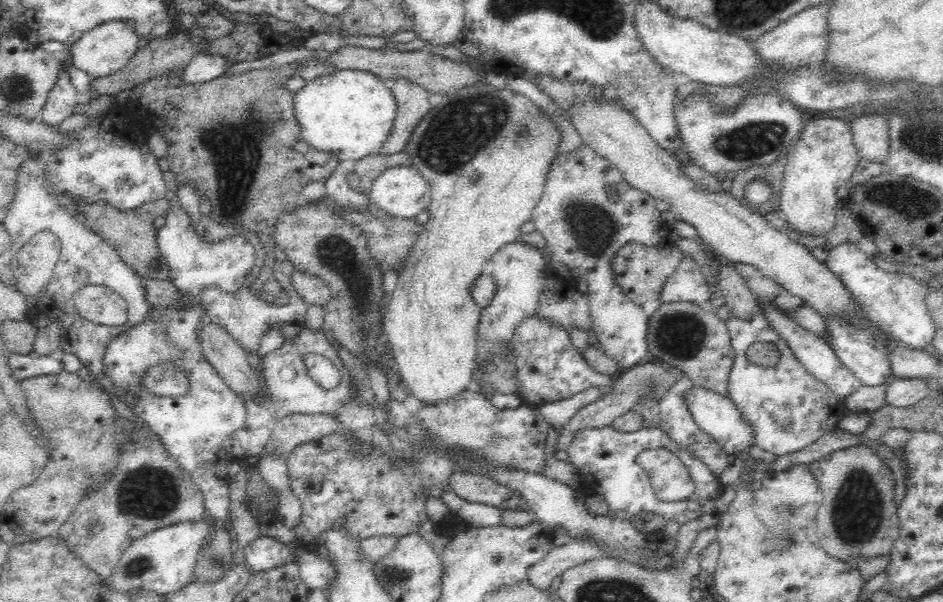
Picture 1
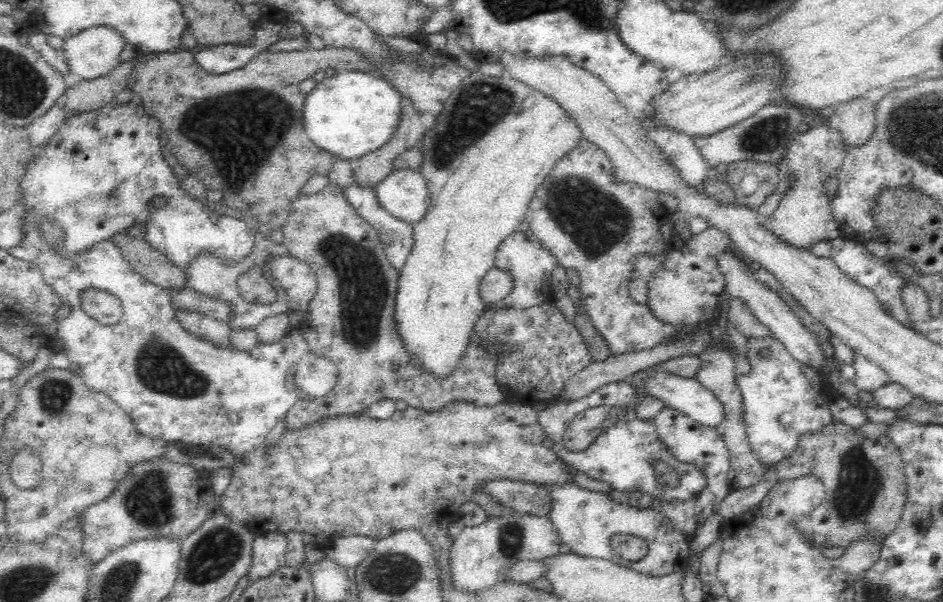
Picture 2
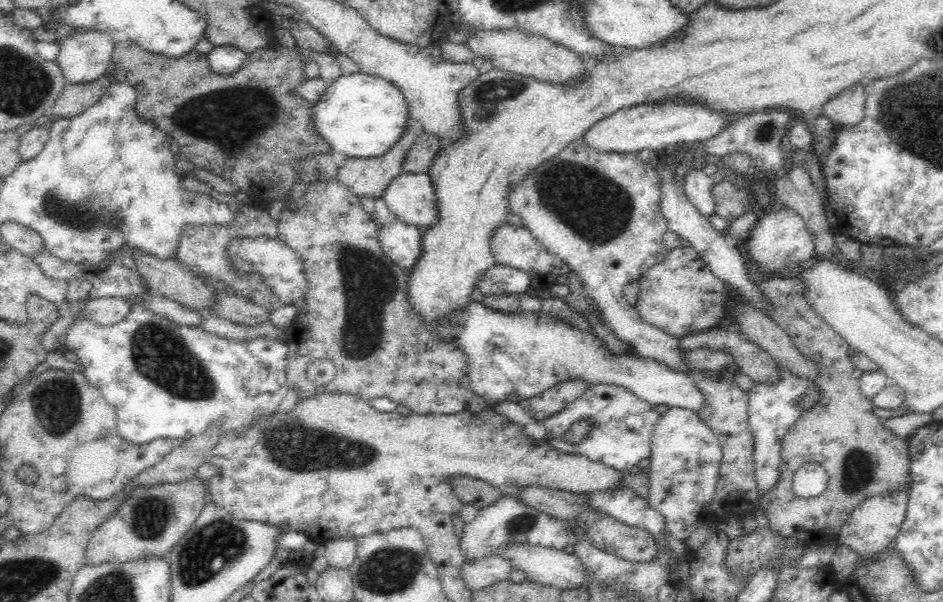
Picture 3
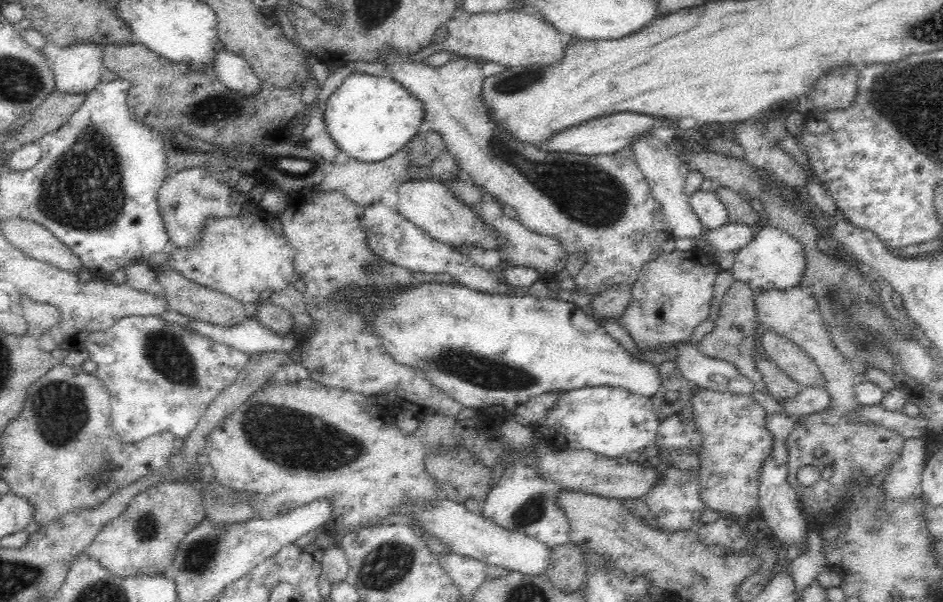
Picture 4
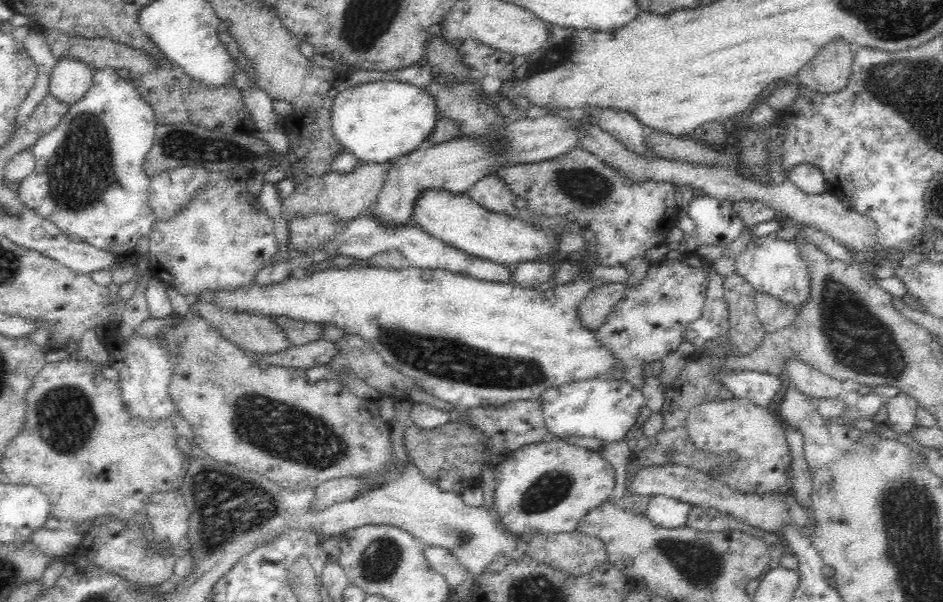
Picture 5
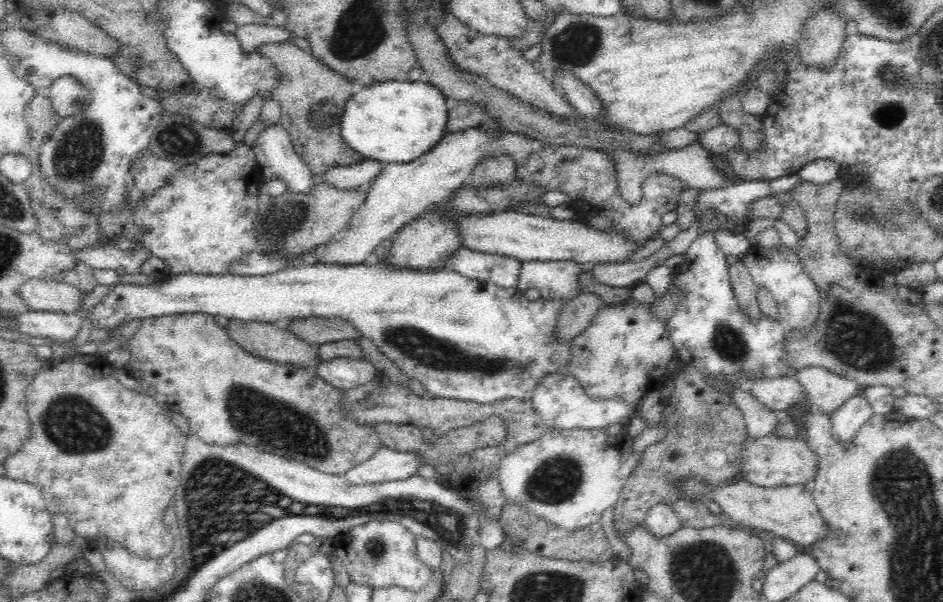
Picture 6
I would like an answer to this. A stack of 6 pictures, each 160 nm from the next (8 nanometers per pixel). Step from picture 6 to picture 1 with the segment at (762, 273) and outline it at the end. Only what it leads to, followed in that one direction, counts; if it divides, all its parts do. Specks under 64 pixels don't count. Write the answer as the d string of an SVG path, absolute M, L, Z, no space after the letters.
M814 118L806 122L800 137L789 147L779 198L780 212L789 224L803 235L822 236L831 232L840 200L836 191L847 185L861 161L853 141L849 122L838 118Z

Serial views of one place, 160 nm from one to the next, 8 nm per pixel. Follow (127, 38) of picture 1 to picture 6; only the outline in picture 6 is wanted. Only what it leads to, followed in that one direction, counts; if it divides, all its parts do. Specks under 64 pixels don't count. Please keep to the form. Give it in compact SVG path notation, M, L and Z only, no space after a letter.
M69 74L55 78L48 89L48 97L60 118L76 115L90 104L89 90Z

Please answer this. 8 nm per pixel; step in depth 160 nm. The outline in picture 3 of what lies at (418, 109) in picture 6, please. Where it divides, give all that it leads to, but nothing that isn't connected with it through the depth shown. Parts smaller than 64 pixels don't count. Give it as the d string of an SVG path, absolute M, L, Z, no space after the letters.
M363 72L338 76L336 80L328 81L324 92L312 106L311 122L316 133L326 140L332 151L344 154L348 159L368 158L384 154L398 142L398 138L409 128L408 103L402 91L390 81L376 75Z

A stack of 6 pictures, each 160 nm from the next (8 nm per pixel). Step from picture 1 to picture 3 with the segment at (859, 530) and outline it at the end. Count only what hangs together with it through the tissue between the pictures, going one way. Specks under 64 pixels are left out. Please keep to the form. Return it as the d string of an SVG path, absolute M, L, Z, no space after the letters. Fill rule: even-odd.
M790 275L773 276L759 283L763 294L769 298L773 311L773 318L789 335L794 346L807 359L816 363L818 376L815 380L823 394L806 414L803 414L784 436L781 446L781 468L776 487L760 498L770 521L769 530L776 532L782 538L801 541L806 546L828 545L833 539L838 539L841 529L848 520L848 516L860 506L866 498L872 496L892 496L909 486L909 456L908 443L886 428L882 420L872 411L875 406L872 400L862 394L858 386L858 379L853 375L854 365L848 359L848 343L804 299L800 281ZM816 463L823 465L828 474L827 489L821 497L802 500L792 491L793 476L802 465Z

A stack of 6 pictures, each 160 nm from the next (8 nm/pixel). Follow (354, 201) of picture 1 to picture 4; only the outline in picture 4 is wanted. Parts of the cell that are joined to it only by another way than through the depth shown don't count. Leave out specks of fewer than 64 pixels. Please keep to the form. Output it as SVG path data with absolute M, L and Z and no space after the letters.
M376 201L368 204L363 212L363 223L366 227L366 240L370 250L387 262L406 268L412 273L438 274L446 272L458 278L460 284L476 292L508 292L511 286L498 280L490 270L485 270L468 257L460 255L451 245L444 244L428 236L419 226L406 220L398 211Z

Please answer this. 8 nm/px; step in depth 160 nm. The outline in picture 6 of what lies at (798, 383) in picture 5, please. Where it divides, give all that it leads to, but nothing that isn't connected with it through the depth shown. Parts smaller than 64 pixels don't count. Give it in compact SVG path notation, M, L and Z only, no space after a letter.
M819 366L801 368L794 376L806 393L808 406L822 414L831 415L842 406L844 400L862 392L862 387L856 381Z

